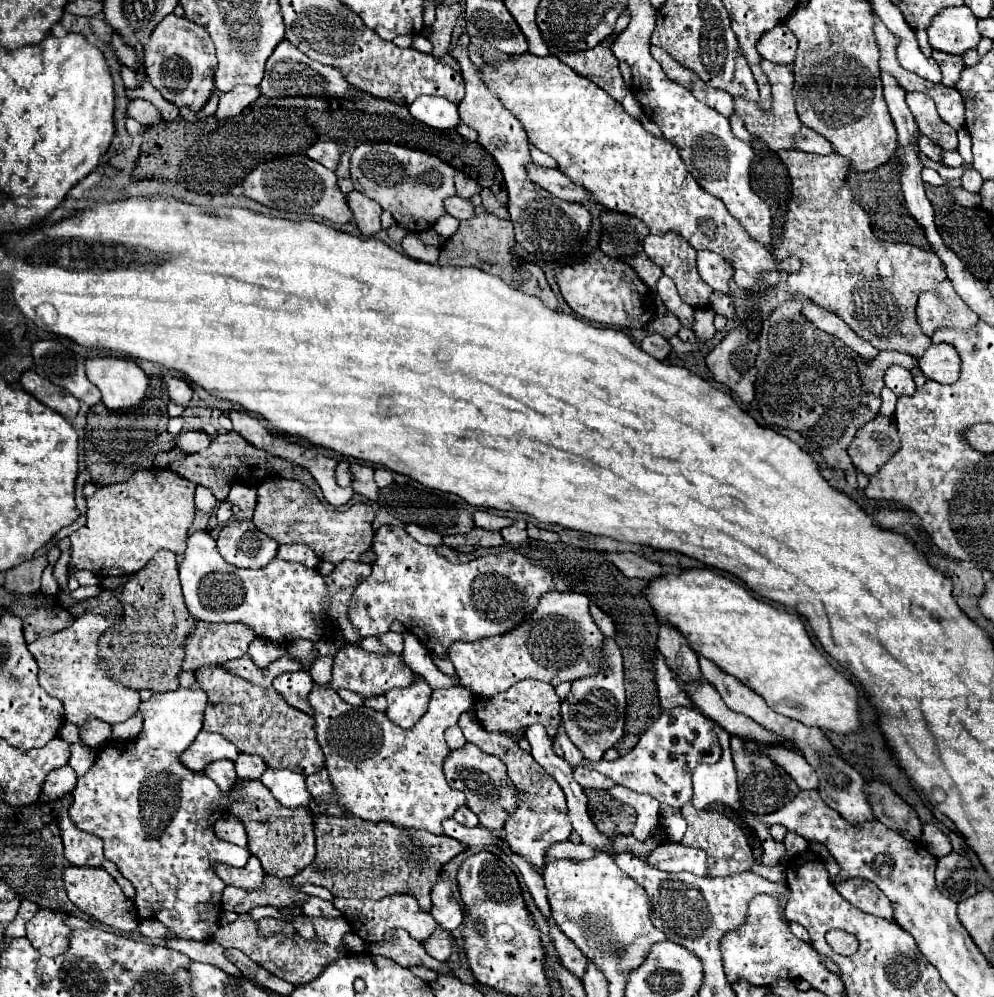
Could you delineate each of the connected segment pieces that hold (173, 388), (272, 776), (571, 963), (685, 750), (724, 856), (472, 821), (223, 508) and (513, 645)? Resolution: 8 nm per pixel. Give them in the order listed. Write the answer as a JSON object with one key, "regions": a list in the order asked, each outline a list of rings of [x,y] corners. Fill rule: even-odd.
{"regions":[[[[170,378],[168,380],[168,394],[170,394],[170,400],[186,406],[190,402],[194,390],[192,390],[192,386],[186,380],[182,380],[182,378]]],[[[266,768],[260,782],[266,782],[270,792],[283,806],[288,806],[288,808],[306,806],[308,808],[310,804],[310,794],[306,790],[304,776],[300,776],[298,772],[290,772],[286,768],[284,770]]],[[[556,924],[550,926],[550,932],[552,932],[552,942],[554,942],[556,950],[558,950],[558,956],[560,956],[562,964],[564,964],[564,968],[566,968],[568,972],[572,972],[578,980],[582,980],[584,974],[586,974],[588,960],[586,960],[584,954],[572,944],[572,940],[568,940],[568,938],[560,932],[560,928],[558,928]]],[[[692,708],[664,710],[662,716],[640,736],[638,744],[614,762],[590,762],[582,764],[602,772],[616,784],[654,796],[658,802],[672,808],[682,808],[692,798],[692,772],[698,764],[714,764],[720,760],[720,744],[712,732],[712,722]]],[[[686,804],[682,808],[682,816],[688,822],[688,830],[680,844],[690,848],[700,848],[708,856],[708,876],[730,876],[738,872],[748,872],[752,864],[756,862],[752,856],[752,850],[748,846],[748,840],[744,832],[724,814],[716,810],[696,810],[692,804]]],[[[460,806],[454,814],[454,820],[462,826],[478,826],[478,816],[468,806]]],[[[224,501],[215,513],[218,524],[225,526],[232,517],[232,504],[228,501]]],[[[550,590],[540,596],[532,616],[506,634],[480,638],[474,642],[460,640],[448,648],[460,684],[474,694],[492,696],[508,690],[512,684],[534,678],[550,686],[574,682],[592,676],[602,668],[602,632],[588,612],[588,596],[578,592]]]]}

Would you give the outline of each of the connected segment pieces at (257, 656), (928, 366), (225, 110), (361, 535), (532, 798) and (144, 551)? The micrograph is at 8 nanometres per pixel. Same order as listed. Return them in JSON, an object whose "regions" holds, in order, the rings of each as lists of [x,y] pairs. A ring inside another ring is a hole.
{"regions":[[[[256,638],[252,642],[252,648],[248,648],[248,654],[254,658],[254,662],[260,668],[266,668],[274,660],[286,654],[286,646],[284,644],[274,644],[274,642],[264,640],[264,638]]],[[[932,344],[918,366],[926,378],[940,384],[954,384],[960,378],[960,354],[950,344]]],[[[236,86],[234,90],[230,90],[226,94],[220,94],[216,118],[218,120],[224,120],[224,118],[238,116],[258,96],[260,96],[260,90],[258,88],[252,88],[252,86]]],[[[266,480],[258,486],[258,502],[254,510],[254,526],[272,536],[278,544],[306,544],[320,560],[340,564],[344,560],[358,560],[362,552],[372,546],[372,522],[376,514],[368,502],[356,502],[346,512],[328,510],[314,492],[296,480]]],[[[464,712],[460,716],[458,726],[464,732],[468,742],[476,744],[480,750],[484,750],[488,754],[498,756],[506,764],[508,776],[518,790],[518,806],[516,806],[514,814],[508,818],[508,822],[504,822],[506,840],[514,852],[520,852],[538,870],[542,870],[544,868],[542,860],[544,860],[546,850],[556,842],[568,840],[568,836],[572,832],[564,792],[560,790],[558,782],[552,776],[548,776],[548,772],[544,772],[544,768],[540,768],[540,764],[536,764],[536,760],[532,760],[532,756],[528,752],[518,748],[518,742],[524,738],[526,728],[522,730],[520,736],[516,736],[512,732],[488,732],[478,722],[474,722],[468,712]]],[[[160,468],[134,472],[130,482],[102,486],[96,494],[88,498],[86,524],[78,528],[74,534],[70,534],[72,542],[70,566],[76,566],[78,570],[90,570],[98,576],[122,576],[140,572],[158,550],[170,550],[174,554],[184,552],[188,530],[194,520],[194,490],[196,490],[194,482],[180,478],[176,472]]]]}

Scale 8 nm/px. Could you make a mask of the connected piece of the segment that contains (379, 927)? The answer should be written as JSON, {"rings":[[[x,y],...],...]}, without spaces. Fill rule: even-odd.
{"rings":[[[392,894],[392,896],[384,896],[380,900],[360,900],[360,898],[334,898],[332,904],[346,916],[346,920],[352,924],[352,930],[366,942],[380,942],[384,932],[390,928],[402,928],[406,930],[414,940],[424,942],[432,936],[432,932],[436,930],[436,920],[432,918],[430,912],[424,912],[418,902],[414,900],[414,896],[410,894]]]}

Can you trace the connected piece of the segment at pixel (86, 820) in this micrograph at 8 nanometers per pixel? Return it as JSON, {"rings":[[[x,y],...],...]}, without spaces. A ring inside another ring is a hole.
{"rings":[[[198,682],[194,688],[180,686],[174,692],[152,694],[148,702],[140,704],[140,712],[144,714],[140,736],[132,742],[110,742],[110,746],[100,750],[98,762],[78,780],[78,786],[72,792],[74,804],[70,808],[70,818],[76,828],[102,838],[104,856],[118,866],[126,880],[132,882],[138,916],[142,920],[160,920],[178,938],[190,940],[210,940],[220,928],[220,900],[226,884],[216,876],[214,866],[244,866],[250,858],[248,850],[220,840],[214,834],[214,822],[228,812],[232,802],[230,792],[222,792],[206,774],[192,772],[178,762],[180,752],[186,750],[202,730],[206,702],[208,696]]]}

